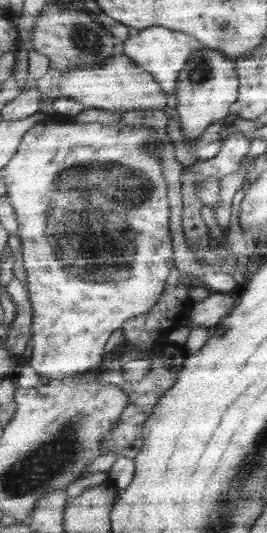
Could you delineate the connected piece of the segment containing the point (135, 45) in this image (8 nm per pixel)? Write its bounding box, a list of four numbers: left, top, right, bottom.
[122,28,206,92]

